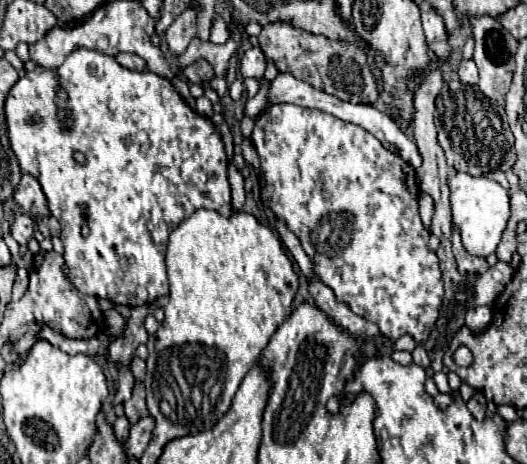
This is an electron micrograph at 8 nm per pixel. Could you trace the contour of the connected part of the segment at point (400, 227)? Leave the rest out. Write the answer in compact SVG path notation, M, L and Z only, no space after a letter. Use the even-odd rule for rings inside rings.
M295 104L269 106L255 120L251 140L261 158L261 172L265 174L267 186L263 198L277 218L295 232L305 254L315 264L317 278L357 316L377 324L389 340L409 334L417 344L425 342L439 314L443 280L437 256L427 248L429 232L423 228L417 212L419 186L409 172L413 168L397 154L385 150L361 126L343 122L323 110Z

